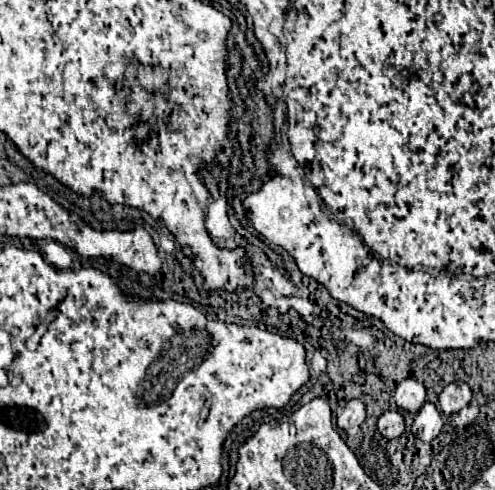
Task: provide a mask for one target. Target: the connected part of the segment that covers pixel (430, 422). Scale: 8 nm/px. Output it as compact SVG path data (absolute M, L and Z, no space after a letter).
M426 402L420 412L416 414L414 418L414 424L412 424L412 434L424 442L430 442L434 440L440 432L442 432L442 416L438 412L438 408L432 404L432 402Z

